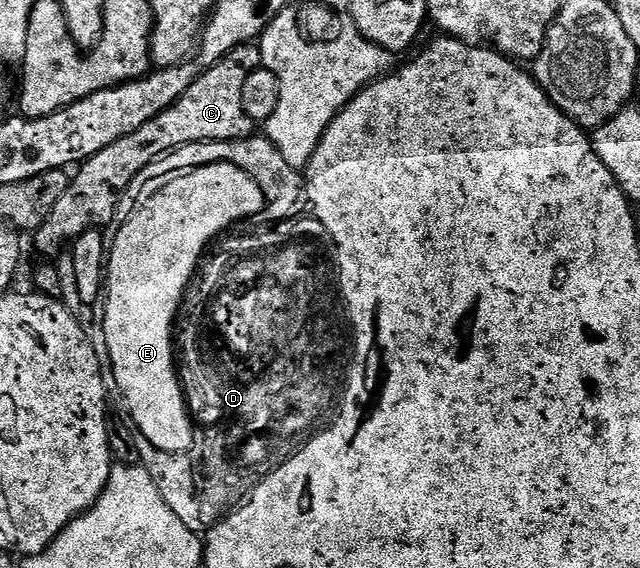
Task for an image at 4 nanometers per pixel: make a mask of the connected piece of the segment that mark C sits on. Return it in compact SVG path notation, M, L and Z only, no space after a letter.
M259 46L234 48L222 61L204 70L173 107L158 113L154 121L146 121L142 129L134 129L134 133L122 137L122 141L106 145L102 153L94 153L94 157L79 164L77 171L80 172L69 178L66 193L62 193L58 205L50 209L44 224L34 232L37 249L44 257L56 257L63 243L71 244L76 236L87 231L107 228L107 223L115 220L120 199L125 189L132 186L134 177L138 177L146 165L173 149L191 143L247 139L253 134L254 122L242 107L242 88L246 77L261 67Z

